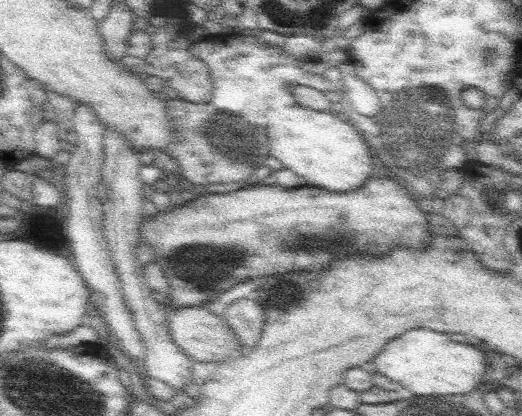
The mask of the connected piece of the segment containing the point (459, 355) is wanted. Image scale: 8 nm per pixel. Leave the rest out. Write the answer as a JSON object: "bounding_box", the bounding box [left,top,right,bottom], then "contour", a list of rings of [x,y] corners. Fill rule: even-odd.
{"bounding_box":[368,328,487,396],"contour":[[[414,328],[391,339],[368,366],[417,396],[466,395],[487,380],[484,352],[467,343],[453,341],[445,332]]]}

